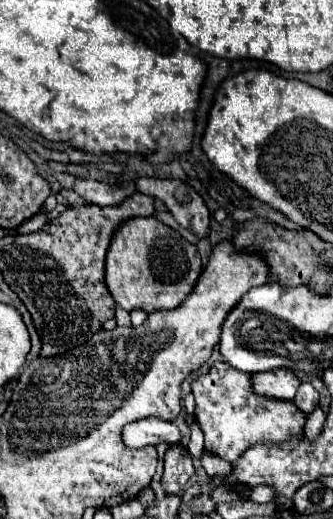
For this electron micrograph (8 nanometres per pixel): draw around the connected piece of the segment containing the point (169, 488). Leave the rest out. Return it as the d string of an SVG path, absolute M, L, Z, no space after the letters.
M181 442L169 446L169 450L165 452L165 472L161 478L163 490L167 494L181 492L193 474L193 458L187 448Z

